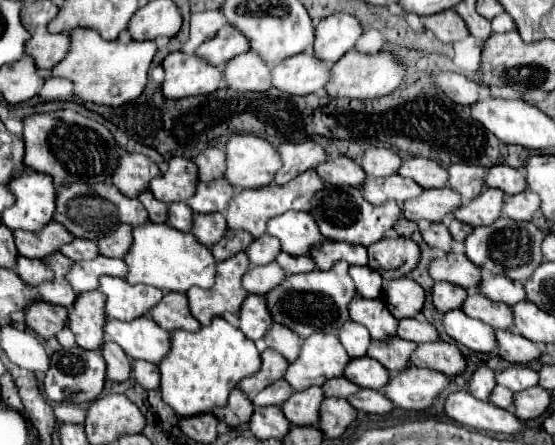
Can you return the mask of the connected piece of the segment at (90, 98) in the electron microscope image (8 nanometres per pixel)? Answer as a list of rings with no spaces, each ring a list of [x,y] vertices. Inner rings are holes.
[[[76,28],[70,32],[70,52],[46,76],[70,80],[74,84],[74,96],[84,102],[118,108],[142,94],[156,50],[156,42],[130,40],[128,44],[122,44],[116,40],[104,40],[96,30]]]

